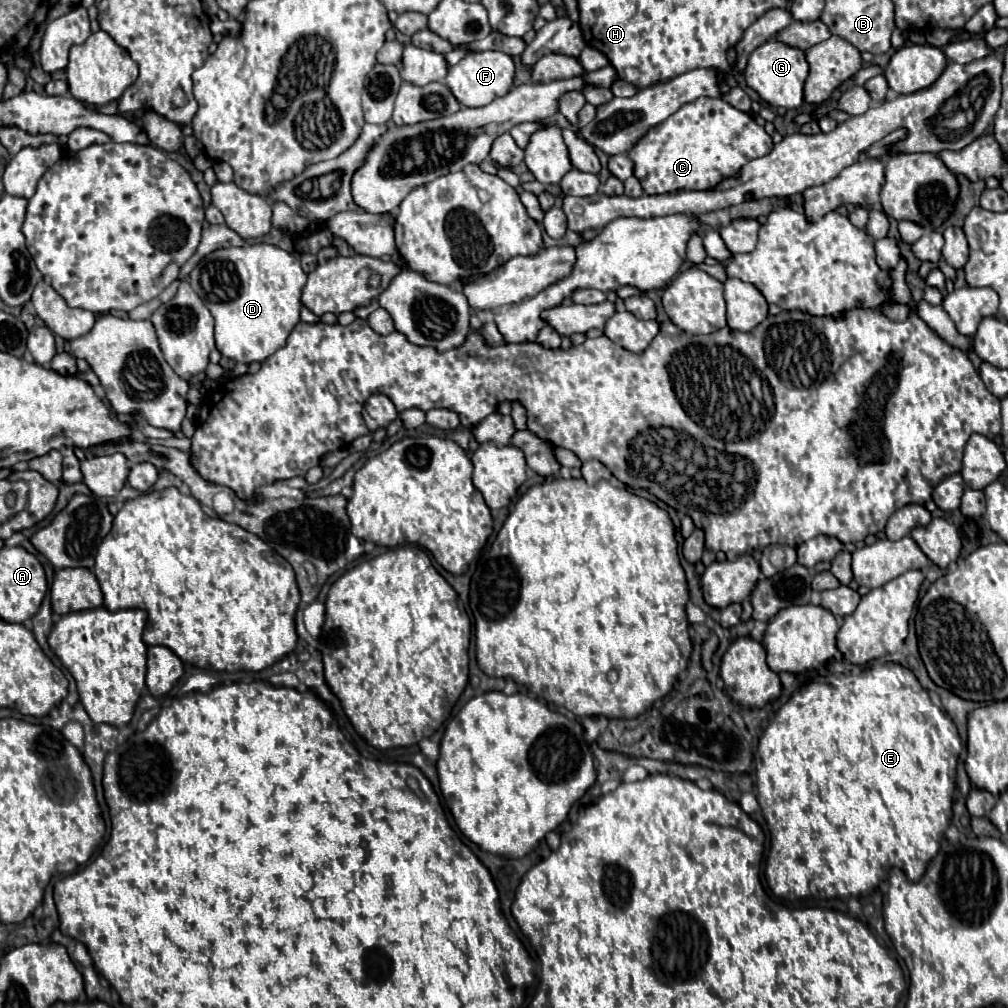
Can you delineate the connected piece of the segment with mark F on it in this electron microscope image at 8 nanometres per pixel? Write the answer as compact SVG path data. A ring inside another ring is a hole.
M475 51L463 57L457 65L449 67L445 85L451 89L455 99L465 105L465 107L483 107L489 105L495 97L505 95L515 77L515 63L509 55L499 53L499 51Z

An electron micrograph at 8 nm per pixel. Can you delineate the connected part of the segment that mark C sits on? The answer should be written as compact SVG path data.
M699 97L655 125L655 129L649 129L629 151L629 159L635 163L633 175L639 179L643 191L657 195L679 189L699 191L715 187L721 179L737 175L747 161L767 155L771 147L771 137L753 117L723 99Z

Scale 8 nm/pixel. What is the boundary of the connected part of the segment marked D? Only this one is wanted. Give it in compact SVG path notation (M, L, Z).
M257 243L257 245L245 245L245 247L227 247L217 249L209 253L201 263L189 273L189 285L193 291L201 297L205 307L211 311L215 319L215 341L221 355L241 361L241 363L261 363L269 355L273 355L277 349L285 347L285 341L293 327L299 323L299 311L301 311L301 289L305 285L305 271L301 269L299 261L269 243Z

